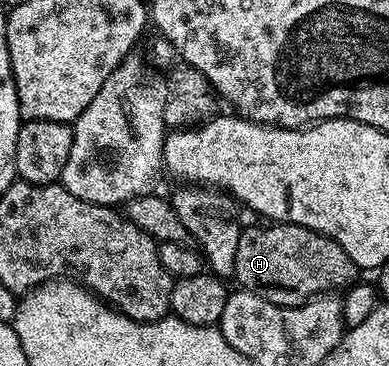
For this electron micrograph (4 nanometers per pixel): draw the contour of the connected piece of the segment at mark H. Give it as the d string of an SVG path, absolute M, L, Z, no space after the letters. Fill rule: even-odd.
M259 224L263 226L251 226L242 231L239 236L239 243L237 244L237 260L235 261L235 272L233 275L234 281L239 281L238 285L242 289L253 292L257 296L261 296L265 300L269 300L273 304L278 306L299 306L303 302L309 302L312 298L318 298L320 296L326 295L328 292L339 292L335 290L342 291L344 288L350 287L352 283L356 281L355 273L357 273L357 267L354 262L344 252L341 247L332 240L328 238L326 234L318 234L315 230L310 230L304 226L293 226L290 224Z

